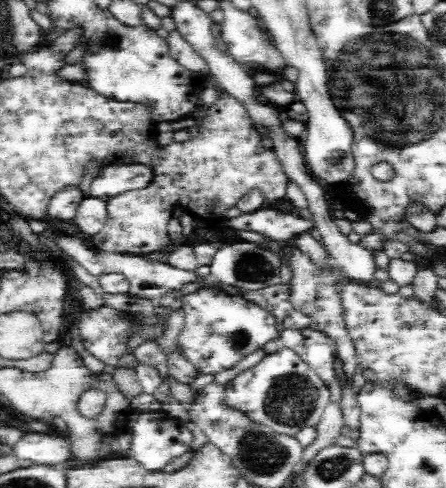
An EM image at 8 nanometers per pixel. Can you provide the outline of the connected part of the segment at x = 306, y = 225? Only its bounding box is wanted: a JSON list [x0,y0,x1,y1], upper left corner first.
[228,210,314,242]

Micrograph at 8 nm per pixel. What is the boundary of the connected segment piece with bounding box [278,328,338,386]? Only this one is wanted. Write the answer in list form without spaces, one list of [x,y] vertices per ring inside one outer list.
[[[302,328],[302,330],[282,330],[278,344],[286,346],[288,350],[294,350],[324,382],[324,386],[330,386],[336,380],[336,344],[324,336],[318,330]]]

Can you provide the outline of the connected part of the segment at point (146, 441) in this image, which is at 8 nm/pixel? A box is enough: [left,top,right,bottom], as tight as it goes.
[126,410,192,470]

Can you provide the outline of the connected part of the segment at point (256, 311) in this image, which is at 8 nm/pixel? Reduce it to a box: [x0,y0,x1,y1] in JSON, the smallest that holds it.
[178,288,278,374]

